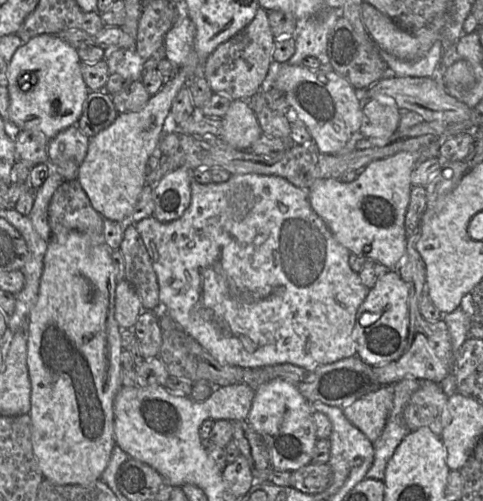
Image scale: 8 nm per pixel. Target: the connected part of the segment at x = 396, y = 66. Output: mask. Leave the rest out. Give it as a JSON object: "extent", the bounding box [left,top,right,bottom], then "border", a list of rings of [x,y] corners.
{"extent":[378,40,442,77],"border":[[[437,40],[421,58],[401,60],[383,49],[378,49],[380,56],[388,66],[389,73],[403,77],[432,77],[439,69],[442,58],[442,41]]]}

